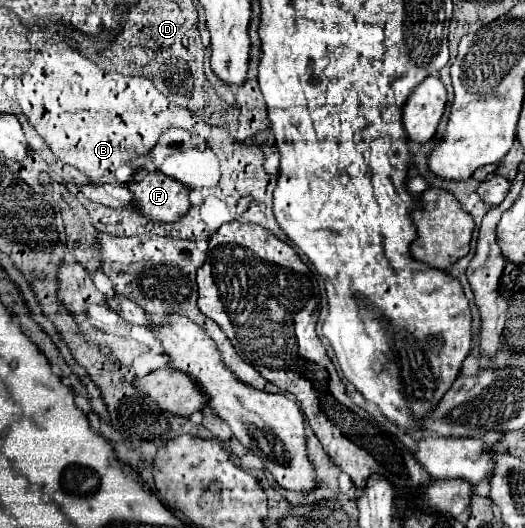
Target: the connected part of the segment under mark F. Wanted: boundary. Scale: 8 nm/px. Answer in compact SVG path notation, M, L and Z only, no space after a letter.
M138 170L128 188L134 194L136 206L152 220L174 222L190 210L190 188L160 170Z

